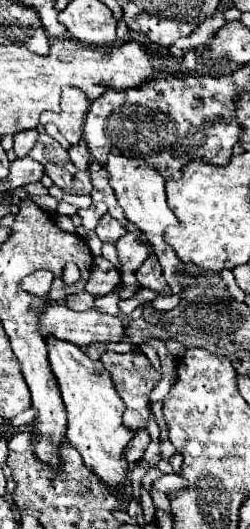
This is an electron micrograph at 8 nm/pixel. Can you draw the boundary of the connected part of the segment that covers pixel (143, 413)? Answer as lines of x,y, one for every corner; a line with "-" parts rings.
105,352
101,356
101,362
105,364
105,368
111,372
115,388
121,396
121,400
125,402
127,410
123,412
123,424
137,432
141,428
145,428
151,410
149,410
149,392
155,388
155,384
161,380
161,374
151,366
151,362
147,360
147,356
143,352
127,352
127,354
117,354
117,352

